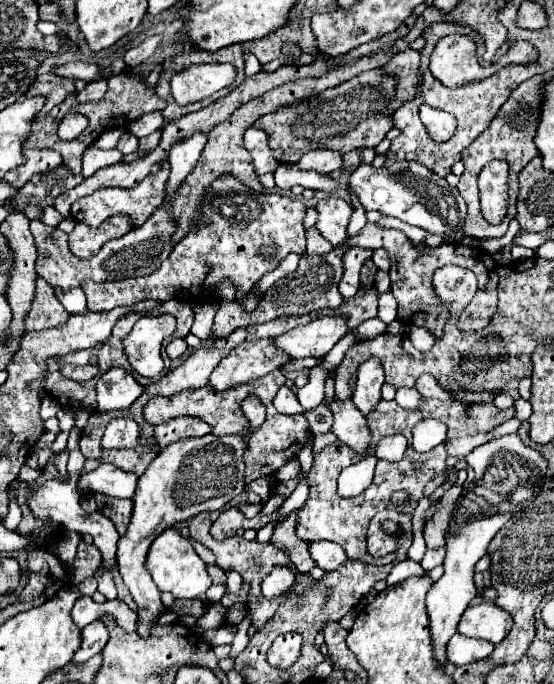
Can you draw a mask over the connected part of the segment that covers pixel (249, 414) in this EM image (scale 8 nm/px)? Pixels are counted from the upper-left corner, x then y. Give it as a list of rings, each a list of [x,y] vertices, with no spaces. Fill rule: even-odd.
[[[248,396],[243,401],[242,410],[253,428],[263,424],[263,420],[265,420],[265,406],[255,396]]]

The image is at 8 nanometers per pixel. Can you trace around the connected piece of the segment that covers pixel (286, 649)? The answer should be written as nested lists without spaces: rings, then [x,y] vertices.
[[[289,632],[275,639],[267,652],[267,661],[273,668],[289,668],[301,656],[303,638],[297,632]]]

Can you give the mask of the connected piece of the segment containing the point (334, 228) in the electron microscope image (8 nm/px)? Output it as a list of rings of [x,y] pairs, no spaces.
[[[329,196],[317,204],[319,232],[333,244],[339,246],[347,240],[347,224],[353,214],[353,206],[337,196]]]

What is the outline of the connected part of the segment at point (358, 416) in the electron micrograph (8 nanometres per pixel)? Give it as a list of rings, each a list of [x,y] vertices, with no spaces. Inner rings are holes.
[[[333,400],[329,408],[335,416],[335,424],[331,430],[337,434],[337,438],[353,452],[367,456],[367,450],[371,446],[371,430],[367,426],[365,416],[351,400]]]

